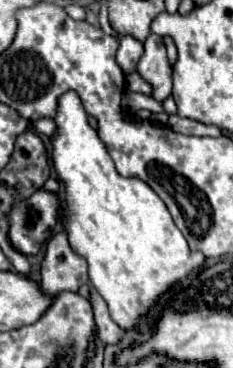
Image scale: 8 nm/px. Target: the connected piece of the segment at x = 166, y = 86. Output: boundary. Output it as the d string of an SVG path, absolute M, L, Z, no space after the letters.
M150 34L144 42L144 54L138 62L138 74L154 86L154 98L162 102L172 92L172 68L166 60L164 38Z

